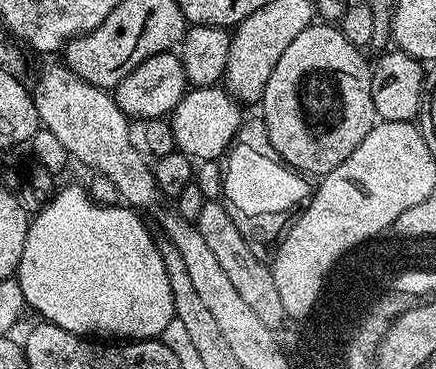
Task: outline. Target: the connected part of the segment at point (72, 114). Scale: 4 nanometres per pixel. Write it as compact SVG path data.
M58 61L43 65L38 80L32 83L32 94L39 124L64 145L74 163L83 163L103 175L126 198L123 200L129 206L143 209L157 205L160 192L153 166L138 147L139 152L134 148L130 140L131 120L114 103L109 90L84 81L72 73L65 62Z

